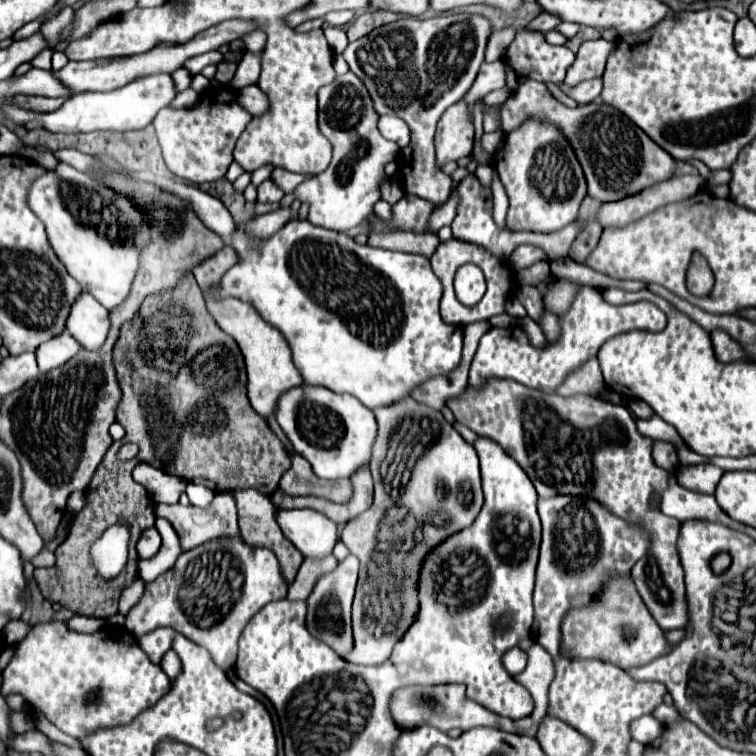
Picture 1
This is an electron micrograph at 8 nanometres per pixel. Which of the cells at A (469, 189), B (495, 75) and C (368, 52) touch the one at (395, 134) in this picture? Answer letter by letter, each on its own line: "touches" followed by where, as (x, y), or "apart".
A: apart
B: apart
C: touches (405, 122)

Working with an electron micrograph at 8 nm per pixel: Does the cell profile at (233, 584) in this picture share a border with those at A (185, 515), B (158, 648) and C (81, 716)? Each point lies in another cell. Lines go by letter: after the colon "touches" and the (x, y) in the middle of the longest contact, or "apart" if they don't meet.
A: touches (210, 541)
B: touches (155, 629)
C: touches (130, 632)

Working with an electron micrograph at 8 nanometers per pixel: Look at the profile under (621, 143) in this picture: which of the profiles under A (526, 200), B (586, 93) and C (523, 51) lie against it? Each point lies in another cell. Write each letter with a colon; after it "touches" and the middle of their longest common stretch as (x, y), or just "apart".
A: touches (565, 136)
B: touches (587, 103)
C: touches (529, 80)

